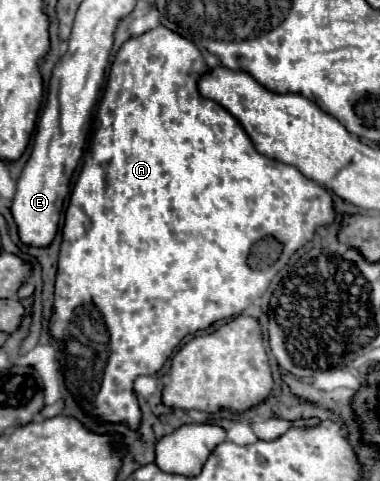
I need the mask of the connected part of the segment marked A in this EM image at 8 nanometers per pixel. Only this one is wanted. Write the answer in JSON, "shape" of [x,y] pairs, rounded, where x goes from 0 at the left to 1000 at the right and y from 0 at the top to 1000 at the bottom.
{"shape":[[[426,52],[358,81],[337,81],[316,98],[295,131],[279,189],[263,210],[268,218],[258,218],[258,235],[253,235],[253,272],[237,310],[221,326],[211,368],[189,393],[184,426],[174,435],[168,501],[158,509],[132,696],[147,709],[158,709],[174,809],[184,813],[205,846],[221,850],[226,863],[247,867],[268,884],[326,879],[347,896],[363,896],[374,875],[374,854],[353,817],[358,784],[405,780],[411,771],[421,771],[437,746],[447,742],[447,734],[474,717],[474,709],[495,692],[537,688],[568,667],[632,655],[647,638],[663,634],[674,617],[684,617],[705,601],[716,576],[758,547],[763,530],[784,522],[795,509],[805,509],[842,468],[863,468],[879,459],[874,414],[853,389],[805,372],[779,347],[758,347],[737,335],[684,322],[668,310],[637,260],[589,222],[579,222],[553,206],[526,202],[516,168],[542,143],[547,139],[532,127],[532,106],[505,85],[474,77],[468,69]]]}

